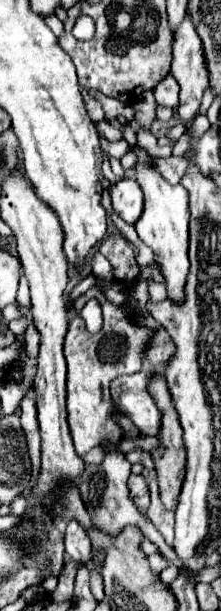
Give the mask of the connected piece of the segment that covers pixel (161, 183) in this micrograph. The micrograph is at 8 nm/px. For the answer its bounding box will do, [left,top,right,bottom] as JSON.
[135,153,189,305]

